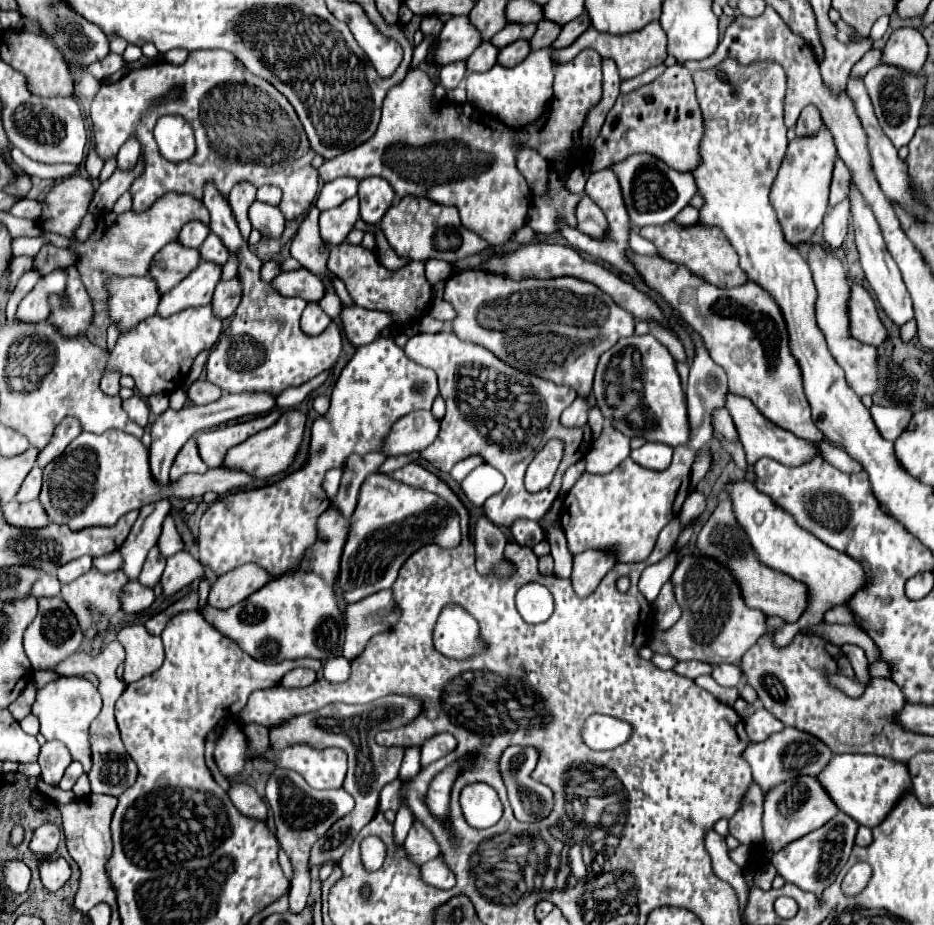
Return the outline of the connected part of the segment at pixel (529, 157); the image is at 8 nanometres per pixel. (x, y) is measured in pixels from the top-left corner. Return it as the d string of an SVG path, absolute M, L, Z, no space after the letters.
M519 149L517 153L517 167L527 179L533 195L545 195L547 193L547 175L549 175L549 163L535 153L533 149Z

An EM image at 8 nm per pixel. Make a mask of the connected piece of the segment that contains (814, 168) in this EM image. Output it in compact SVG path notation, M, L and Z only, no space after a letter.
M821 129L813 137L803 137L803 139L797 137L787 147L785 161L781 163L779 173L773 181L769 199L783 227L785 241L789 241L789 245L793 247L807 243L813 237L815 229L821 225L823 215L827 213L829 183L831 183L835 157L837 157L837 149L827 129Z

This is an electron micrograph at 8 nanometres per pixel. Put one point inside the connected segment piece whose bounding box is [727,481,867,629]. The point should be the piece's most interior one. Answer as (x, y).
(832, 577)

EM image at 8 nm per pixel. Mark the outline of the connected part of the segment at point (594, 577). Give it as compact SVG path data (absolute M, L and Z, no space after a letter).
M589 549L589 551L577 553L573 557L571 583L579 597L589 597L589 593L593 593L593 589L597 589L597 585L605 577L605 573L609 569L613 569L615 561L611 561L611 557L605 557L605 555L607 553Z

